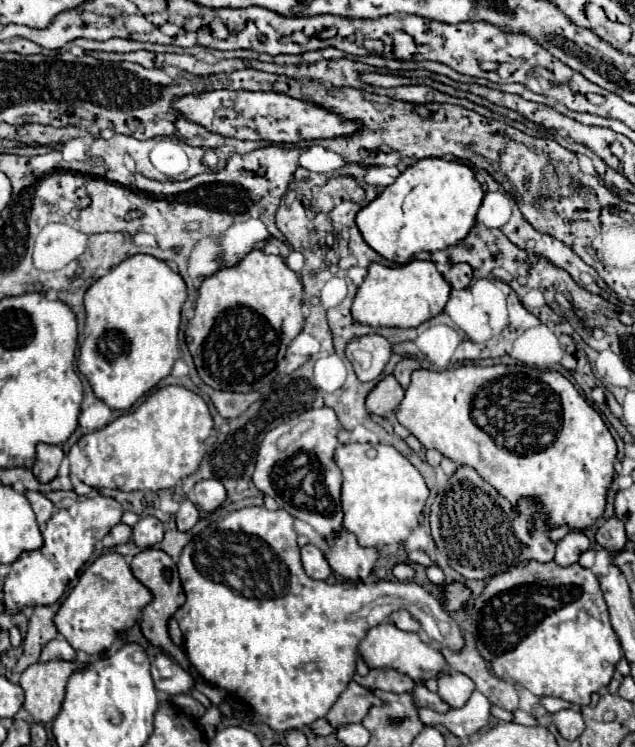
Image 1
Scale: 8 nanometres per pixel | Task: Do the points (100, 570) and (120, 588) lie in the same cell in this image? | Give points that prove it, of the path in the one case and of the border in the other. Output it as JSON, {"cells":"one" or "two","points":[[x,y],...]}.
{"cells":"one","points":[[116,572]]}

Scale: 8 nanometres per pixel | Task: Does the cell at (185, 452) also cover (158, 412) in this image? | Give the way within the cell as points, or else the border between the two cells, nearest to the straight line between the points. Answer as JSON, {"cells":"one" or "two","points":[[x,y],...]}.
{"cells":"one","points":[[173,431]]}

